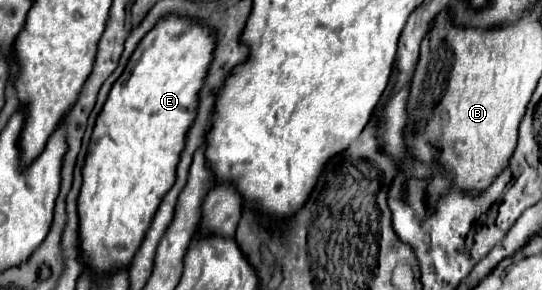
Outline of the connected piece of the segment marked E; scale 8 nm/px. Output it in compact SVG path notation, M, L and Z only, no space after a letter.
M163 16L151 32L139 42L123 74L113 84L109 98L97 116L89 152L83 166L83 188L79 194L79 248L83 264L105 274L111 268L129 268L145 230L161 198L169 192L175 180L179 154L185 146L185 136L195 120L199 92L207 78L215 52L215 32L187 16Z

